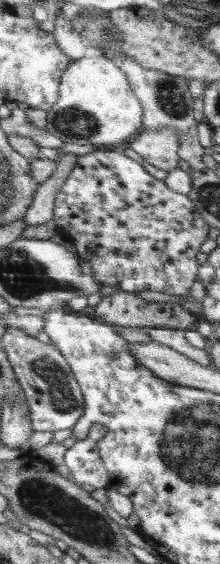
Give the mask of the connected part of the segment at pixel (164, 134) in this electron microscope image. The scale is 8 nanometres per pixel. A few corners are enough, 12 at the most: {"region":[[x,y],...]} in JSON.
{"region":[[146,129],[130,145],[148,163],[179,169],[182,132]]}

